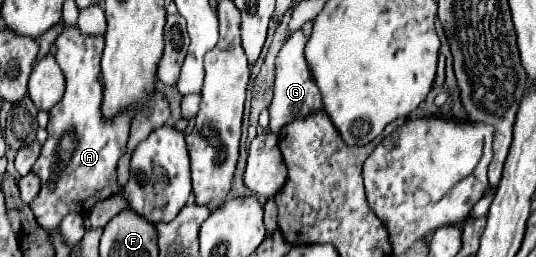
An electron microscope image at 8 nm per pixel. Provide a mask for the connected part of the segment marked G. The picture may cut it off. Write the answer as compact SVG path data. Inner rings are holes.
M296 30L294 34L288 36L284 46L278 52L276 58L276 82L274 82L274 98L270 104L270 132L278 134L278 130L292 120L298 120L302 116L312 114L314 110L322 108L322 98L320 90L316 86L316 80L308 68L308 62L304 58L304 46L306 46L306 36L302 30Z

